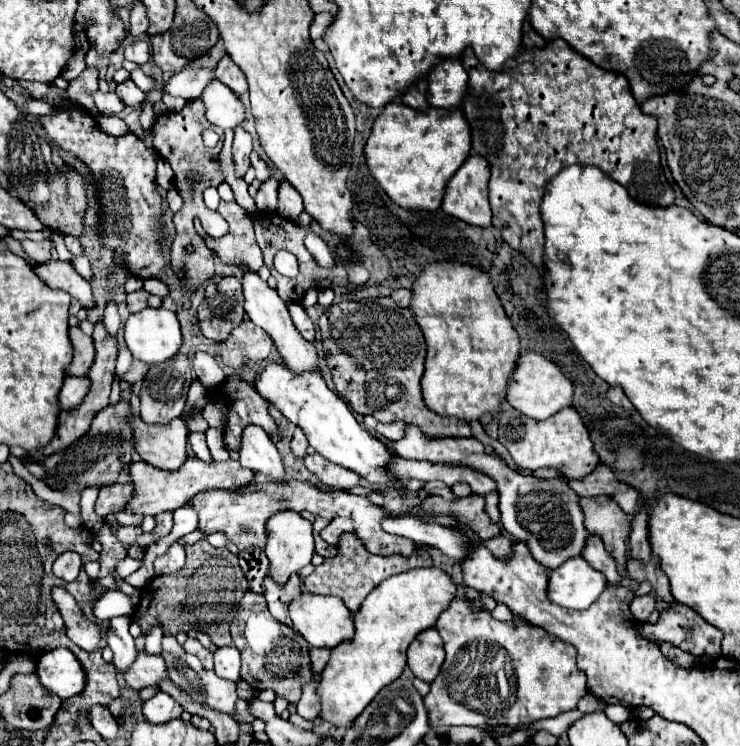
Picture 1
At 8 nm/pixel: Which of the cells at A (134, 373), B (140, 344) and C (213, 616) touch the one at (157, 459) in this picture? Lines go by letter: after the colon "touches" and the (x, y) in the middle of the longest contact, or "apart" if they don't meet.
A: apart
B: apart
C: apart

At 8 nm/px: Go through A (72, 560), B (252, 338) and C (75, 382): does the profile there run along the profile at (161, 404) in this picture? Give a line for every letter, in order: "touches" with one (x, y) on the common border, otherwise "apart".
A: apart
B: apart
C: apart

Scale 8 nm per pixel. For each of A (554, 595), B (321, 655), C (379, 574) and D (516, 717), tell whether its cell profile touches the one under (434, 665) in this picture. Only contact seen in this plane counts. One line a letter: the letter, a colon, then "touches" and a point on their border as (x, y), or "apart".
A: apart
B: apart
C: apart
D: touches (443, 649)

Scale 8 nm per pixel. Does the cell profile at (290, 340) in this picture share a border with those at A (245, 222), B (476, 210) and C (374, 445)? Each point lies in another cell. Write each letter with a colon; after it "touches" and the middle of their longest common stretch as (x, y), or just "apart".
A: touches (249, 268)
B: apart
C: touches (297, 373)

